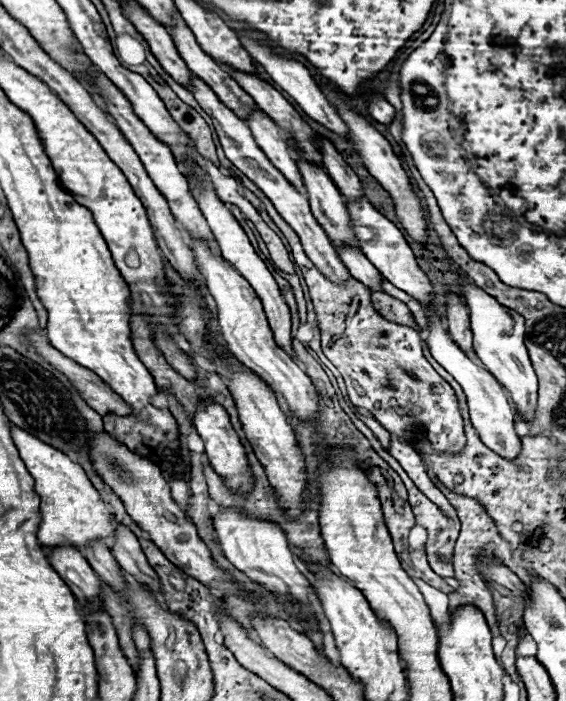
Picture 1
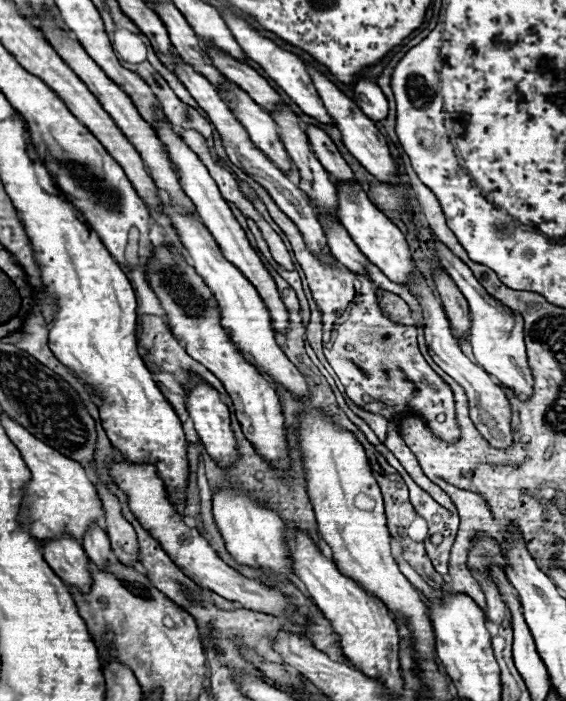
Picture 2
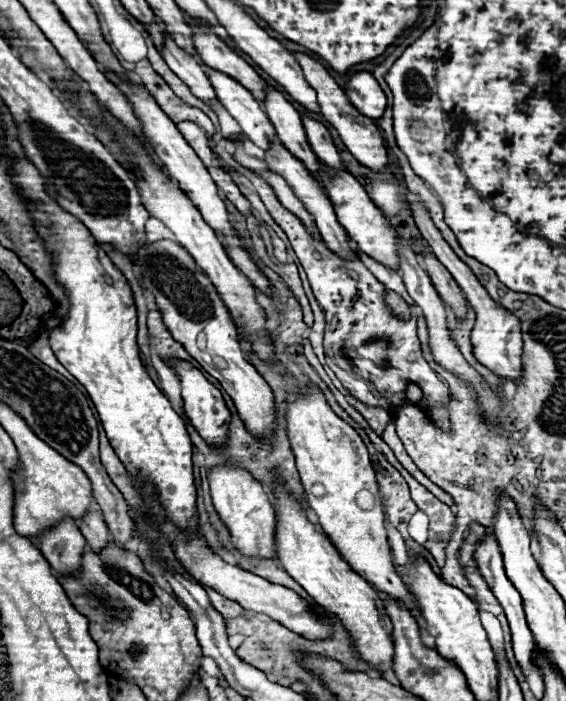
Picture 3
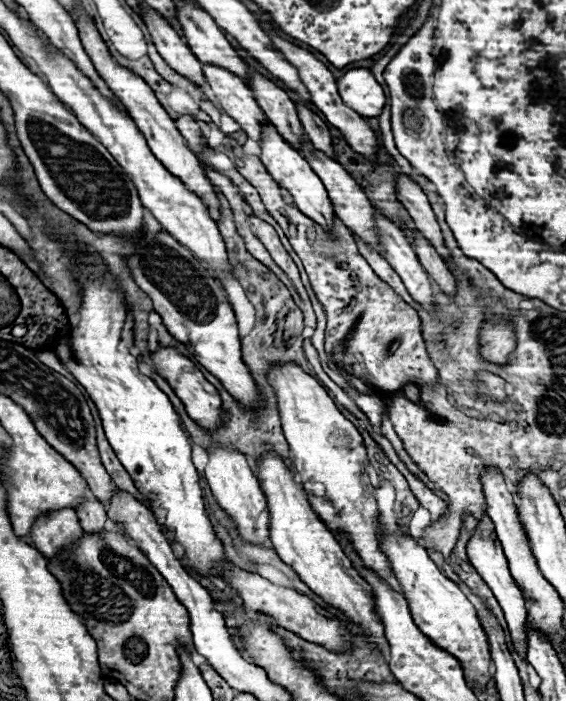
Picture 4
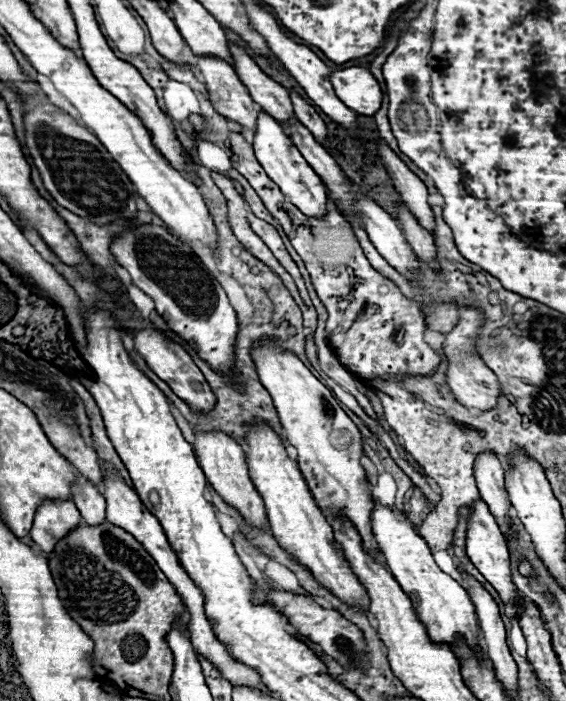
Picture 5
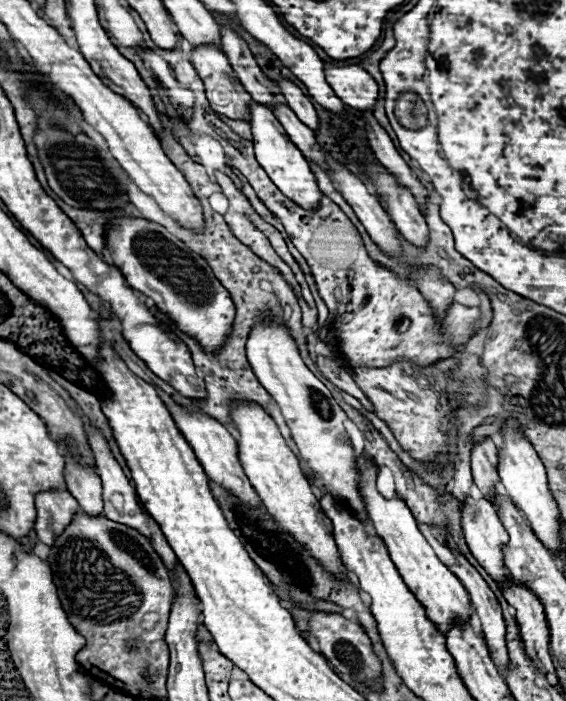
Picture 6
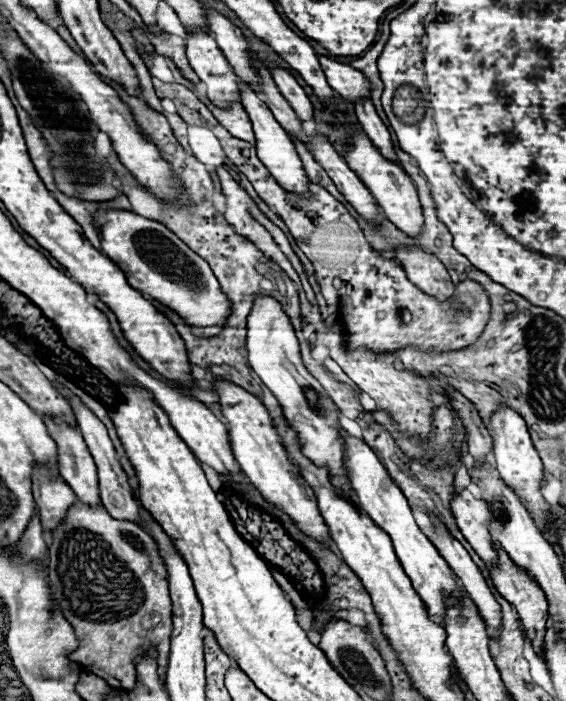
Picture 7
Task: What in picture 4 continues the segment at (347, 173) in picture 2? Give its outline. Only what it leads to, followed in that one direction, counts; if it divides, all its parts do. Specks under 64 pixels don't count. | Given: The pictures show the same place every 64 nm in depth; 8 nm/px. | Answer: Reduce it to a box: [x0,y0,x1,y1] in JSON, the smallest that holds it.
[296,104,332,156]

